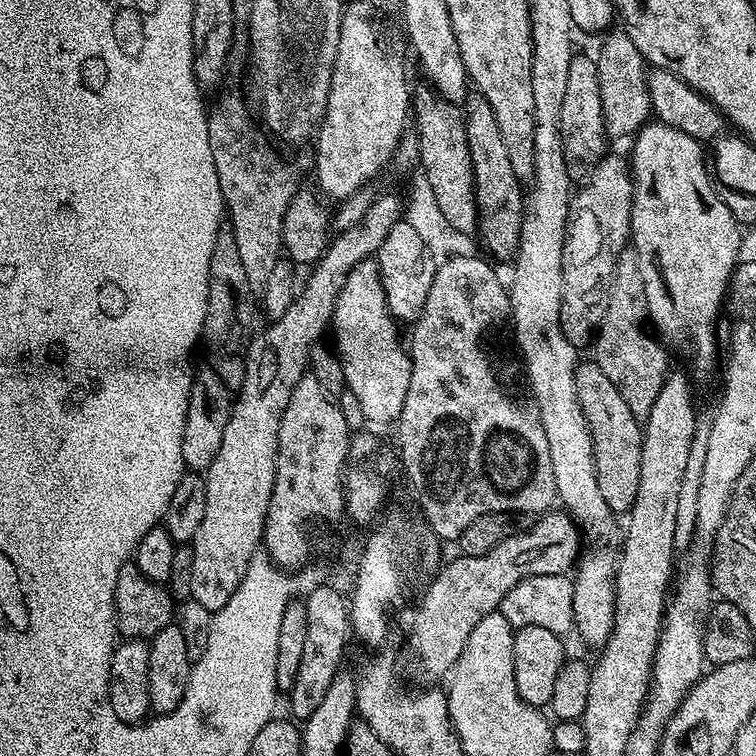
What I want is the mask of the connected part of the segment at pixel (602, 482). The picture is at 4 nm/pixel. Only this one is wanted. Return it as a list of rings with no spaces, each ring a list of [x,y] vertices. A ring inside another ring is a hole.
[[[594,362],[577,363],[573,372],[576,394],[586,420],[588,434],[592,439],[592,457],[598,478],[598,490],[613,514],[631,513],[634,498],[638,498],[638,474],[642,474],[642,442],[644,433],[641,421],[630,414],[630,406],[622,399],[622,394],[614,390],[614,382],[602,374]]]

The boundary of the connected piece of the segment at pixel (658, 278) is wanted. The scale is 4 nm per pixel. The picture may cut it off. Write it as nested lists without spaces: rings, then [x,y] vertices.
[[[649,122],[636,133],[631,144],[633,204],[630,247],[636,252],[636,265],[640,268],[642,286],[646,290],[648,320],[655,335],[673,353],[681,352],[686,359],[692,360],[693,373],[708,372],[716,364],[715,324],[716,319],[722,316],[728,283],[737,266],[741,225],[716,193],[705,149],[704,152],[700,149],[703,148],[701,141],[690,138],[682,130],[674,130],[674,126]]]

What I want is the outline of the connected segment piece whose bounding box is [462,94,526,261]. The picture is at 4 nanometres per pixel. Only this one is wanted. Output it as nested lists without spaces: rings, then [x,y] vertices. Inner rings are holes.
[[[479,94],[469,95],[463,105],[462,115],[472,159],[472,180],[476,183],[479,239],[493,261],[511,261],[520,249],[522,222],[526,211],[525,189],[520,189],[523,188],[522,181],[518,174],[514,174],[510,154],[506,154],[506,141],[502,139],[502,130],[498,130],[498,118],[494,118],[494,110],[488,99]]]

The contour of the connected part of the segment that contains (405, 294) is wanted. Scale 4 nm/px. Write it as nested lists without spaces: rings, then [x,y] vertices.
[[[405,222],[396,224],[394,230],[386,234],[386,242],[382,242],[374,259],[380,265],[382,286],[393,320],[417,320],[424,309],[426,294],[430,294],[430,282],[434,282],[434,274],[438,267],[438,260],[432,256],[426,243],[422,242],[421,235]]]

